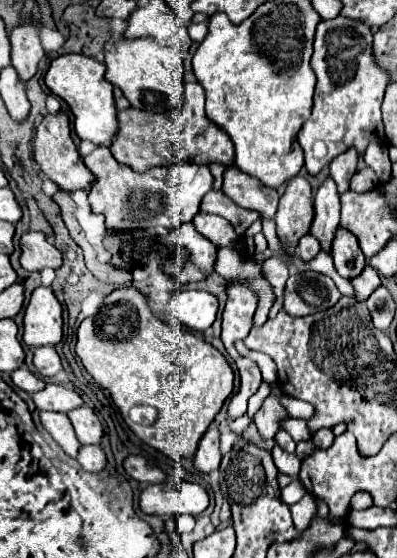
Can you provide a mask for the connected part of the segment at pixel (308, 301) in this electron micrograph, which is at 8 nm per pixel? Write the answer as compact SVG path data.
M300 271L290 275L284 289L284 311L292 317L306 317L336 305L340 291L326 275Z

